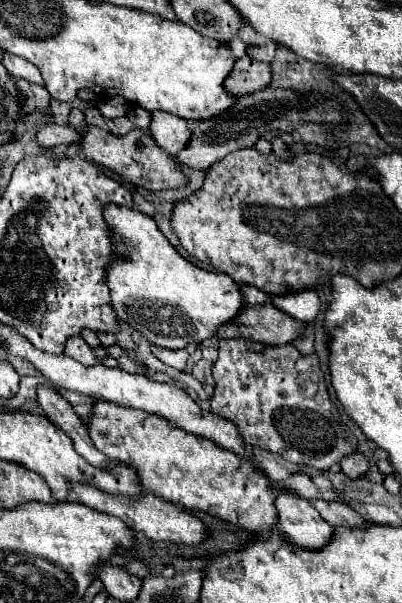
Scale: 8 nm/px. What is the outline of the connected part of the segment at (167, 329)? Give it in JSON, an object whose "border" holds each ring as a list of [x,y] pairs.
{"border":[[[108,205],[104,211],[104,219],[112,225],[114,231],[114,245],[118,257],[114,257],[112,265],[108,267],[108,287],[112,295],[114,309],[118,313],[120,323],[130,323],[138,333],[142,333],[150,343],[166,349],[182,349],[192,343],[192,335],[196,333],[196,345],[214,337],[218,327],[232,321],[240,309],[246,305],[238,285],[224,273],[210,273],[204,271],[190,261],[186,261],[170,241],[160,233],[158,225],[152,217],[118,205]]]}

